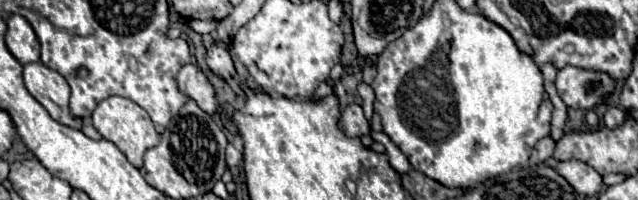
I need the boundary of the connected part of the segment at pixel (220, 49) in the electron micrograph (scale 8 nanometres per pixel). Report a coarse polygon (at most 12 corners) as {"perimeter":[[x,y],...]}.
{"perimeter":[[216,43],[206,53],[206,65],[220,79],[234,75],[228,47]]}

